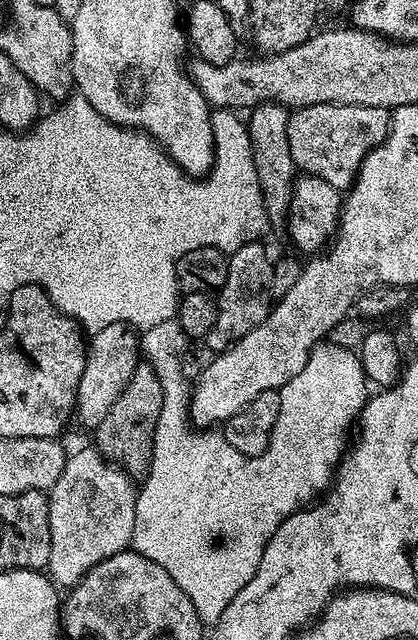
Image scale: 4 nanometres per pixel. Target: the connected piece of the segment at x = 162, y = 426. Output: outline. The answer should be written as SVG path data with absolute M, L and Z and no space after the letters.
M171 318L163 324L156 324L148 330L142 331L141 350L145 355L146 361L150 363L161 382L164 399L161 403L161 414L157 419L156 432L153 435L151 467L149 467L145 477L142 479L135 496L135 523L133 524L131 546L141 556L145 556L148 560L153 560L156 564L161 564L166 572L169 572L169 575L177 582L178 587L192 600L193 606L197 610L197 616L200 617L204 624L214 624L221 616L221 612L225 612L225 608L229 608L229 600L233 600L233 596L237 596L237 592L241 592L241 588L245 588L245 584L249 584L249 580L253 580L253 576L261 564L261 556L265 552L273 532L277 532L279 525L290 514L296 514L298 510L314 503L330 487L335 477L336 469L345 453L343 441L347 438L347 429L350 426L352 429L356 425L359 415L363 413L363 405L367 403L369 379L362 357L356 351L354 354L353 351L346 350L345 347L338 346L337 343L331 341L324 340L318 346L315 346L309 356L309 360L305 360L305 368L301 368L301 372L297 372L297 376L293 376L293 380L289 380L280 388L281 412L277 416L277 424L273 424L273 436L269 440L269 448L265 452L261 452L261 456L250 458L241 452L237 452L237 448L233 448L233 444L229 444L225 440L223 433L218 429L192 428L189 425L189 403L193 386L190 381L187 383L187 378L183 375L183 362L179 357L190 352L193 342L192 339L188 338L187 333L183 331L179 321Z

